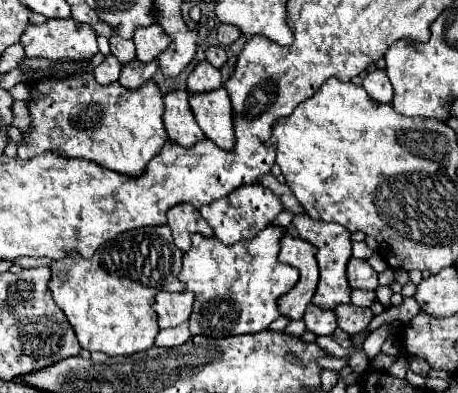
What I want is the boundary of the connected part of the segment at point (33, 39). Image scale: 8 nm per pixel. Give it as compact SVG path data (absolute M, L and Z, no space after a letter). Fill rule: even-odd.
M72 18L66 20L46 20L42 26L28 26L20 38L24 44L26 56L40 56L48 58L52 62L68 58L80 58L88 60L90 52L96 52L96 34L92 26L76 22ZM84 38L94 38L94 40L84 40ZM92 42L92 48L90 48Z

